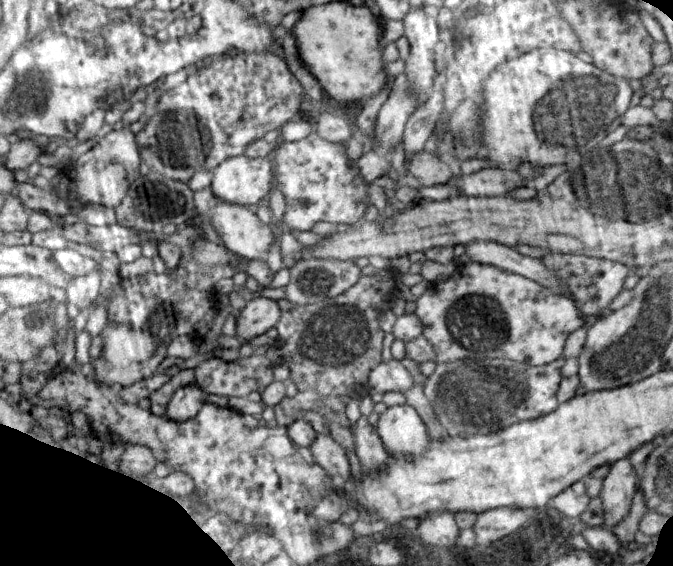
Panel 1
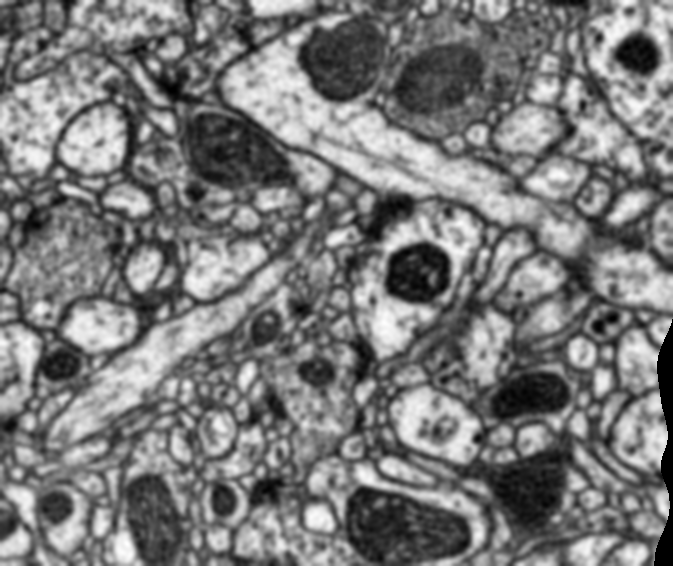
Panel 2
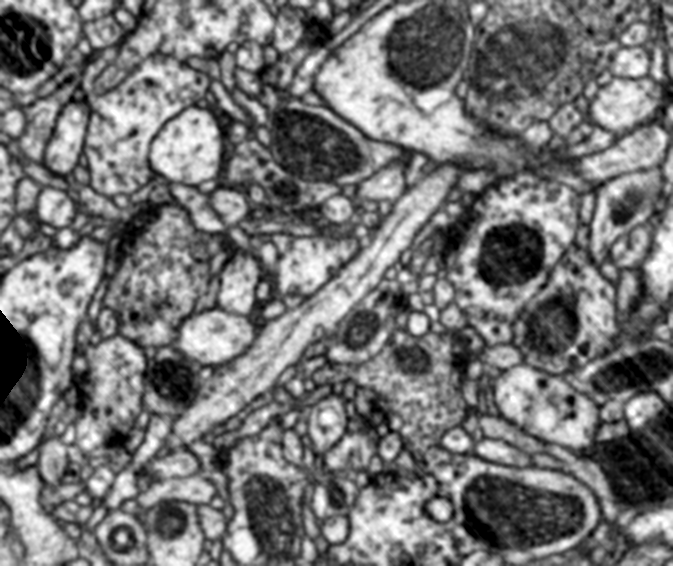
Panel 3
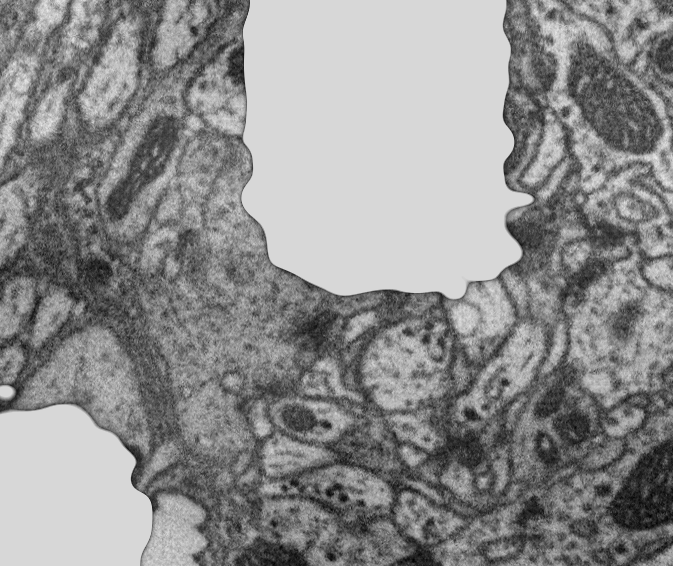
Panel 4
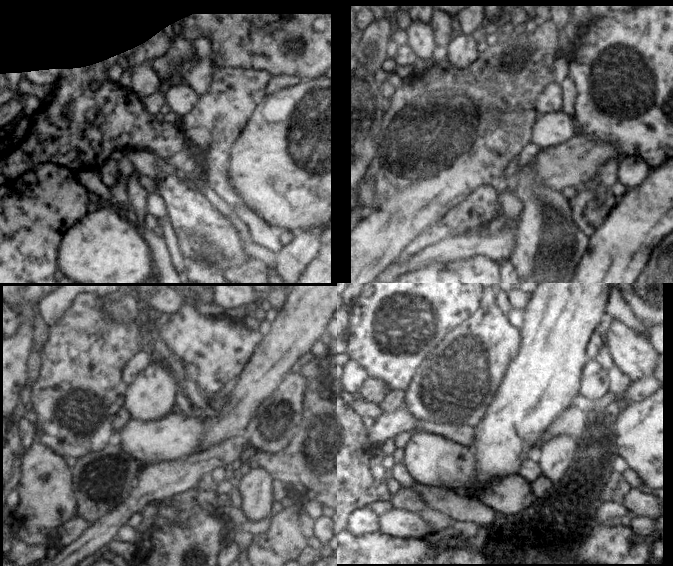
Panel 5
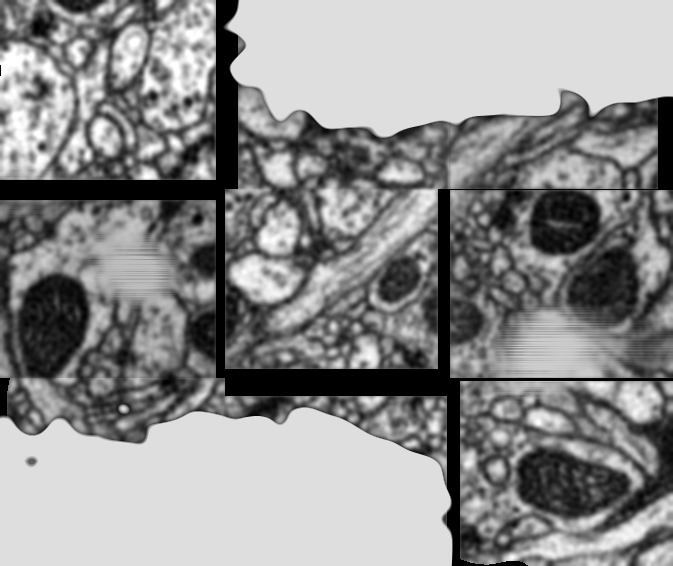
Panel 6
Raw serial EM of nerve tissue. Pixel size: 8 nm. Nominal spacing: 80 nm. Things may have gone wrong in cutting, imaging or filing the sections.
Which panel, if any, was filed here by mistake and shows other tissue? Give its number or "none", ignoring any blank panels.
4

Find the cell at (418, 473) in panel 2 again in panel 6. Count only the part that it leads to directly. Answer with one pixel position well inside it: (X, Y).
(547, 421)

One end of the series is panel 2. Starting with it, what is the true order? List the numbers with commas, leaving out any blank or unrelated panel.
2, 3, 6, 5, 1

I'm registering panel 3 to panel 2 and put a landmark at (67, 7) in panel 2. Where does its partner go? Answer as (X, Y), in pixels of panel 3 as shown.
(144, 19)

